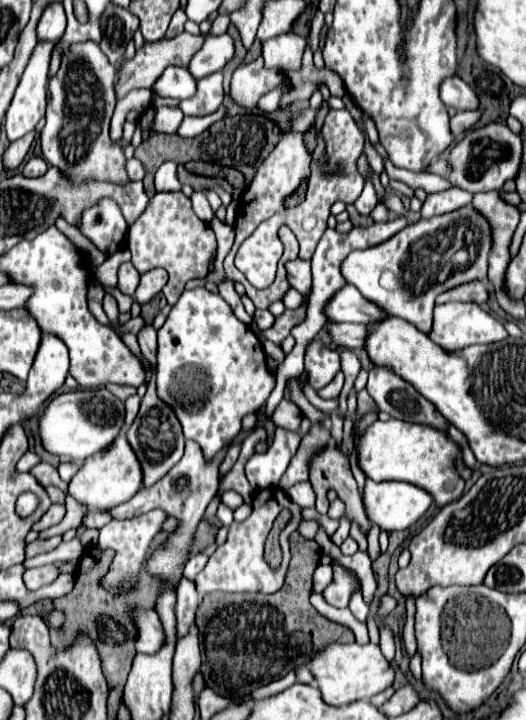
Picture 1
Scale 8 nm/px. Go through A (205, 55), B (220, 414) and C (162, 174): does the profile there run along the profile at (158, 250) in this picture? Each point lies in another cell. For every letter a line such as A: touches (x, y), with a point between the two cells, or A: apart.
A: apart
B: touches (178, 299)
C: touches (168, 190)

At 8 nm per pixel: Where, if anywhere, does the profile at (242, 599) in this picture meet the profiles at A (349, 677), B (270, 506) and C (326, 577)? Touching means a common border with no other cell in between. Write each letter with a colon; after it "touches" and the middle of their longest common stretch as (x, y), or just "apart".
A: touches (328, 644)
B: touches (257, 592)
C: touches (312, 576)

